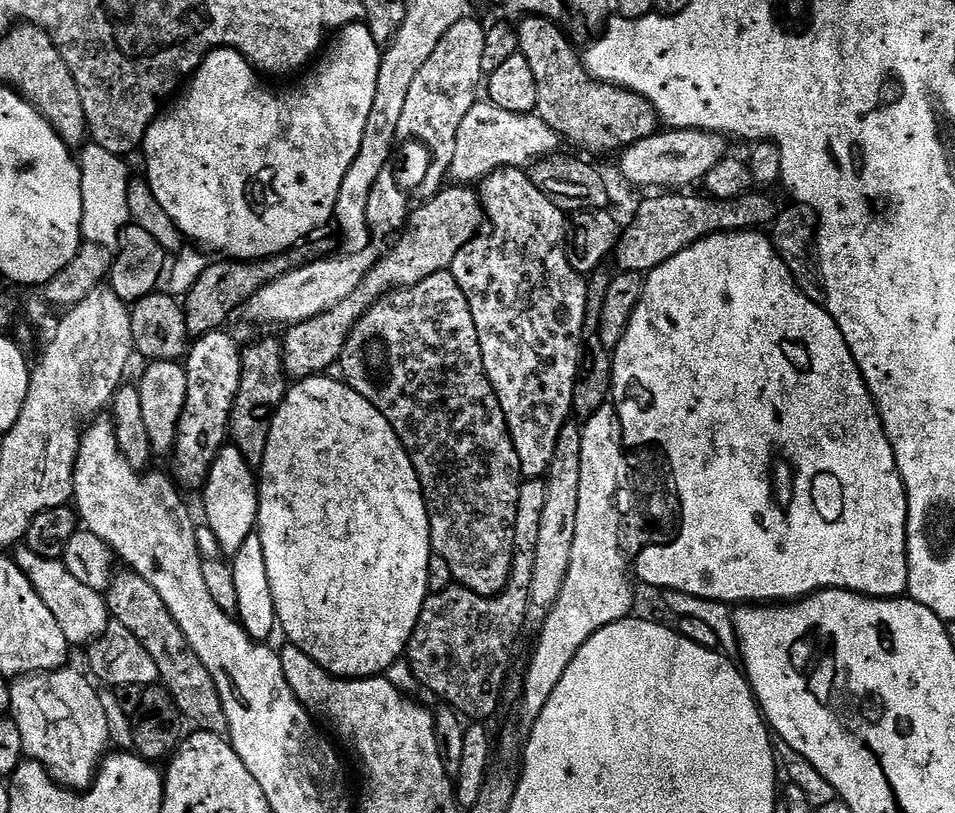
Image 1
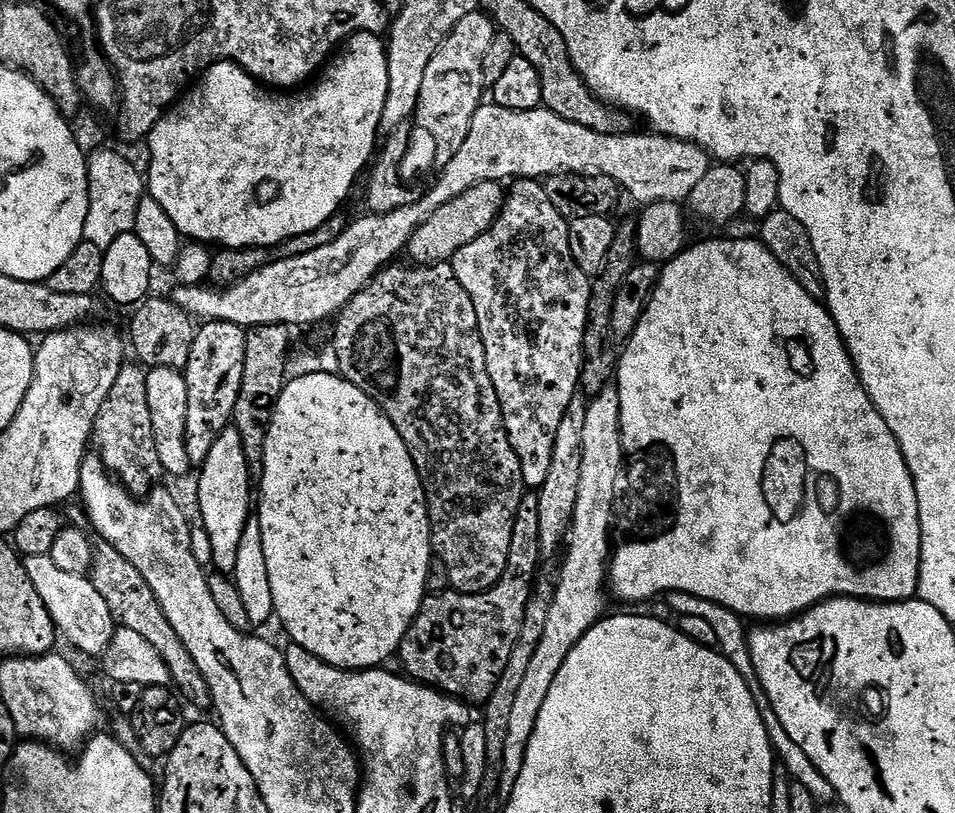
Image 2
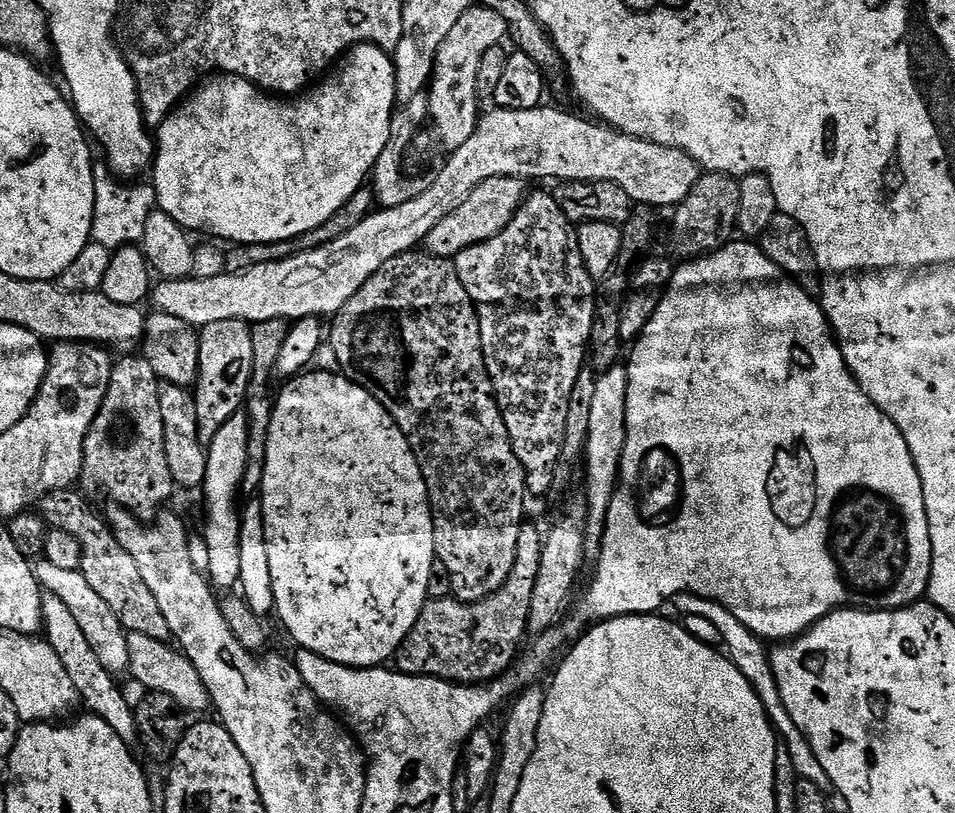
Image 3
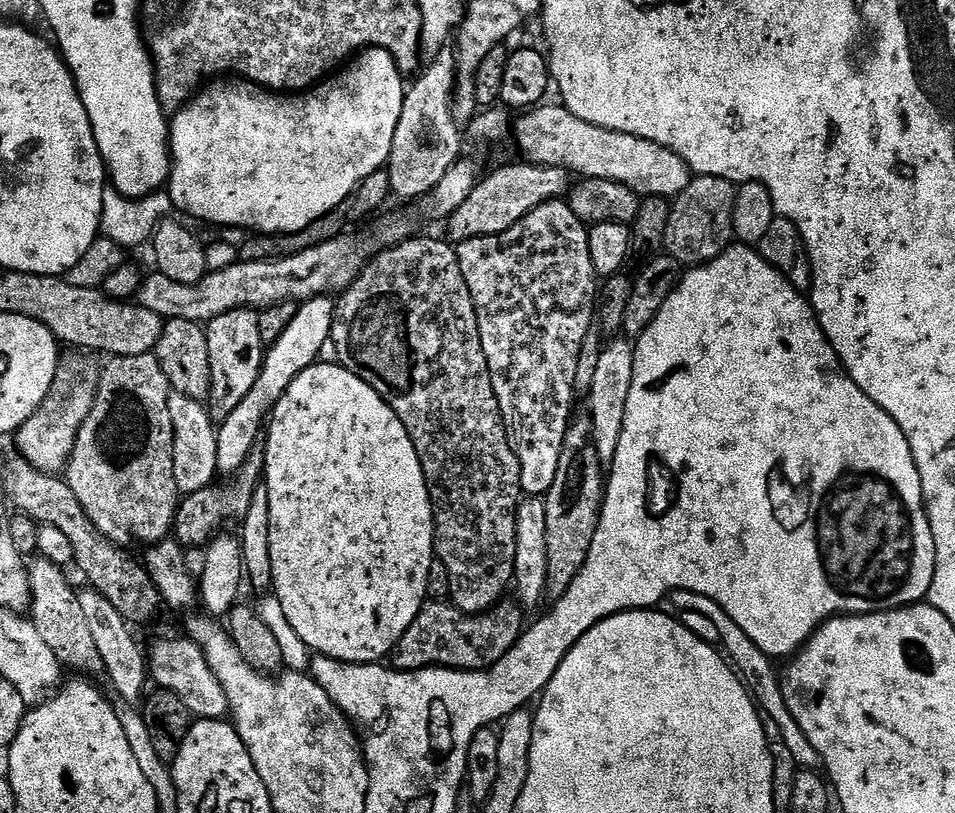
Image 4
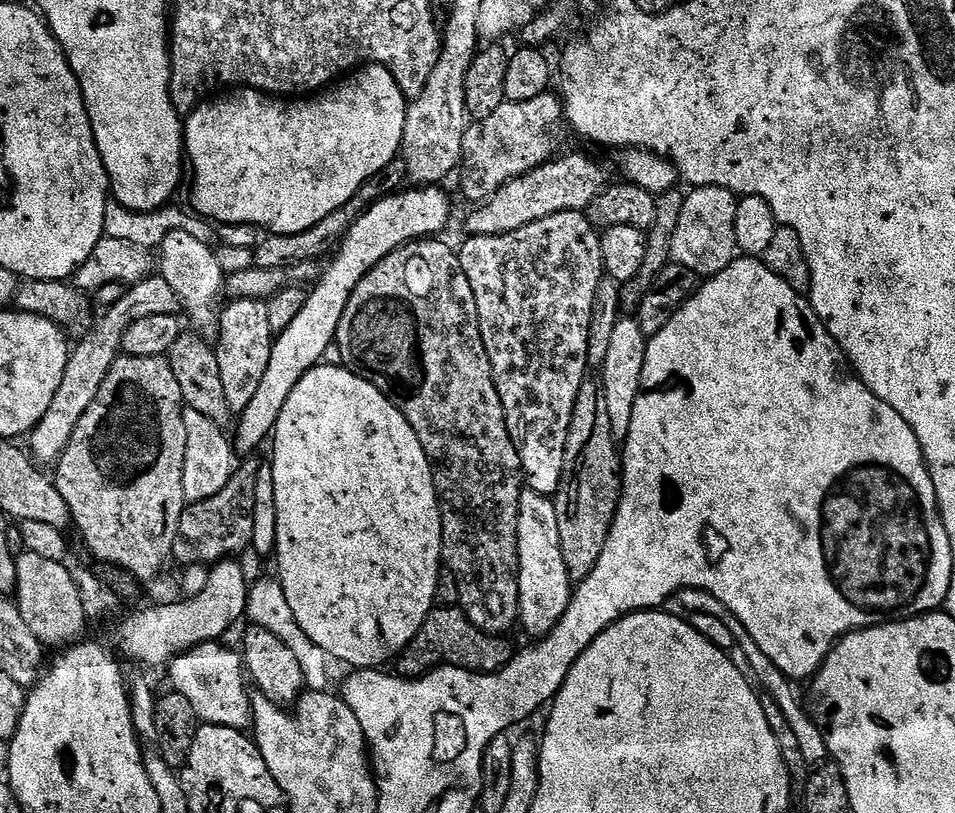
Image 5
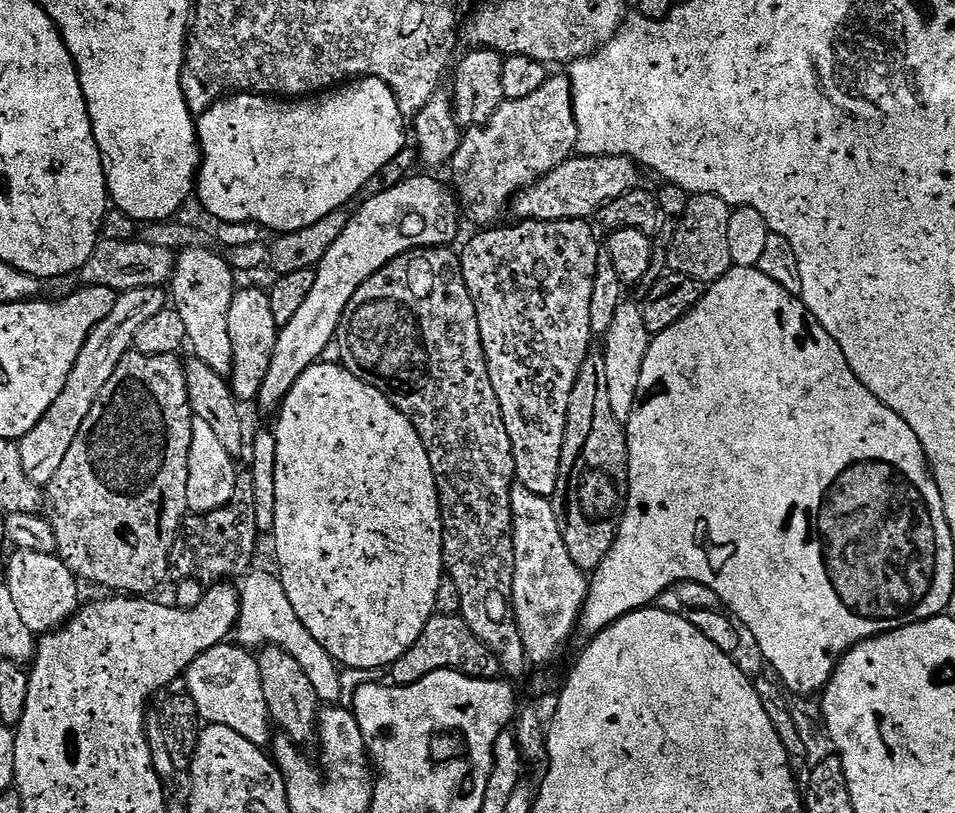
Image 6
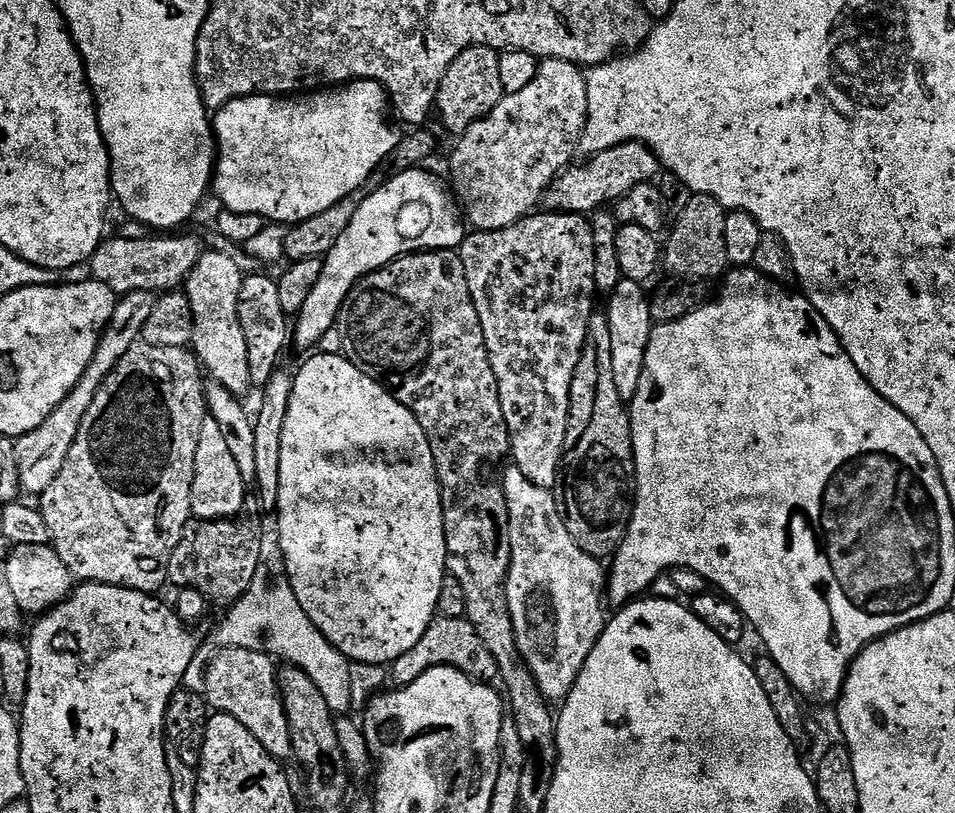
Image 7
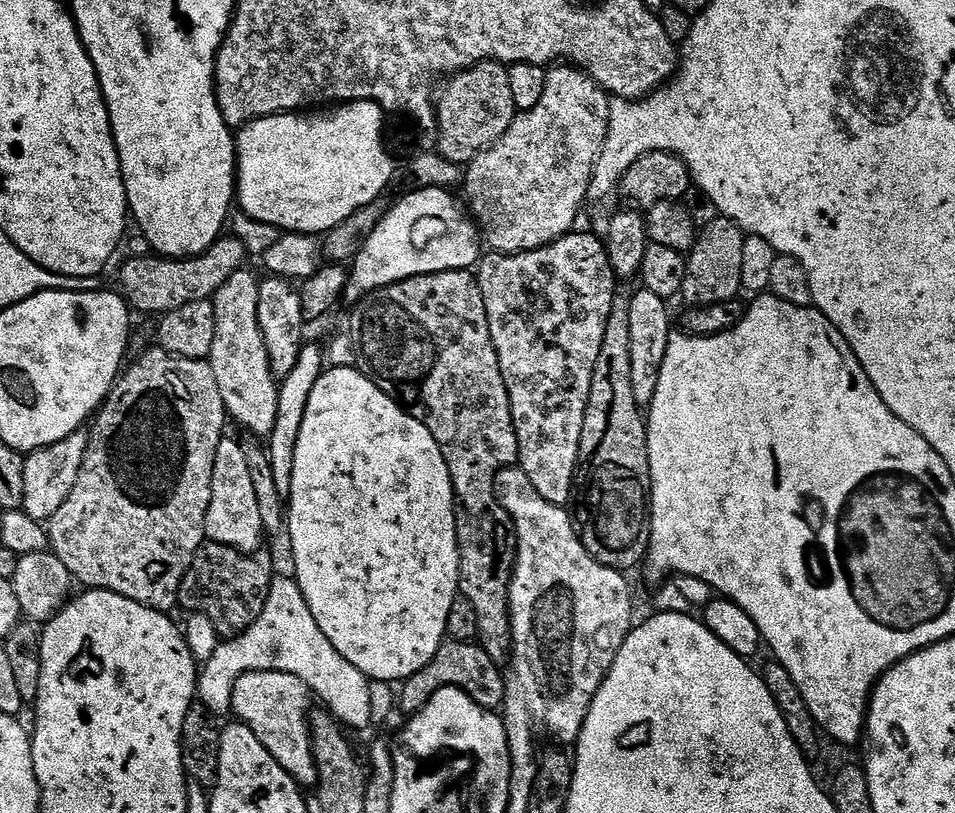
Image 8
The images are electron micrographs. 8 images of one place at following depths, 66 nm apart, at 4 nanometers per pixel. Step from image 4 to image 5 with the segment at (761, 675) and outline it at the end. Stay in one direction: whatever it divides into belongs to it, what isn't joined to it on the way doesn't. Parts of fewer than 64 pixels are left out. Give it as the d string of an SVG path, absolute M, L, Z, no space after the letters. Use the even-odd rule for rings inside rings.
M683 588L680 593L677 593L676 602L679 602L688 614L698 613L709 615L710 618L716 618L726 624L730 630L730 634L736 639L739 651L742 650L744 652L746 662L751 670L749 670L751 677L765 693L774 698L776 704L780 706L780 710L784 713L784 716L786 716L786 721L788 721L792 731L794 731L794 735L802 751L804 766L816 768L823 765L829 755L820 728L817 727L815 721L809 716L809 713L805 709L803 711L800 708L794 696L791 681L784 672L778 670L778 668L770 662L766 655L762 654L760 647L754 642L754 638L750 638L750 634L742 626L742 622L738 622L738 618L734 618L734 614L730 610L726 610L726 606L722 606L722 602L718 602L718 598L714 598L709 592L703 592L697 588Z

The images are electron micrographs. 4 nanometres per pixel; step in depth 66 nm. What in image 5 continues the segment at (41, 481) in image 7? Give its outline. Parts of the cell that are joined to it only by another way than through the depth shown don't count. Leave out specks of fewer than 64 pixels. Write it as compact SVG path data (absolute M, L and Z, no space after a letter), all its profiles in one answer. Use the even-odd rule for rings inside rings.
M158 274L148 276L140 283L131 285L118 300L118 302L109 305L107 312L100 320L93 323L84 335L80 345L73 347L68 353L66 362L66 374L62 374L62 386L58 386L56 395L57 403L46 410L44 417L37 422L35 428L30 433L32 439L32 448L30 455L37 465L49 466L55 465L60 459L60 455L66 450L78 422L82 422L82 414L98 398L98 390L102 382L106 382L106 374L110 374L110 366L116 361L118 353L123 347L124 334L134 322L141 318L150 318L155 315L177 315L180 310L178 298L165 280ZM99 320L99 321L98 321ZM63 400L77 400L80 404L63 404Z

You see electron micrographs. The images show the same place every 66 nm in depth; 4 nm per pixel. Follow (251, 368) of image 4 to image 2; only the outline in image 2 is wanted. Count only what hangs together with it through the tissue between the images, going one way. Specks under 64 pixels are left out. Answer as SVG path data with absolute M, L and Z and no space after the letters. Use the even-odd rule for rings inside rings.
M210 320L196 328L190 358L182 370L182 384L189 388L185 444L193 466L206 462L206 454L210 454L214 442L218 442L218 434L232 424L248 353L248 332L234 322Z

